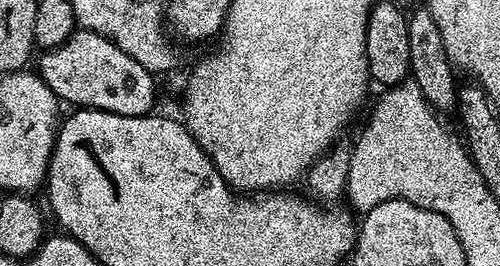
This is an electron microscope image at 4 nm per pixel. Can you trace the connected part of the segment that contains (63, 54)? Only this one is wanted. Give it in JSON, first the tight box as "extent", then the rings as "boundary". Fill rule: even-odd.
{"extent":[39,29,157,118],"boundary":[[[77,29],[58,48],[43,51],[39,56],[39,76],[61,103],[69,102],[72,108],[101,110],[135,118],[153,113],[157,79],[149,70],[142,68],[134,56],[126,56],[126,52],[110,40],[89,30]]]}

